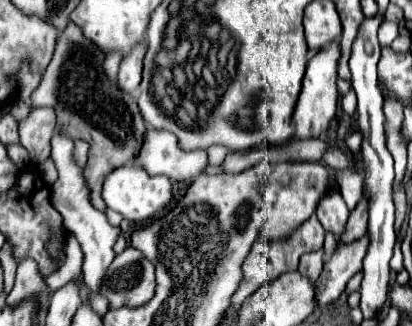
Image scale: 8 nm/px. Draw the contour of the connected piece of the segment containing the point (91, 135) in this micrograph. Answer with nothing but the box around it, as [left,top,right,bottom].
[32,24,146,210]

